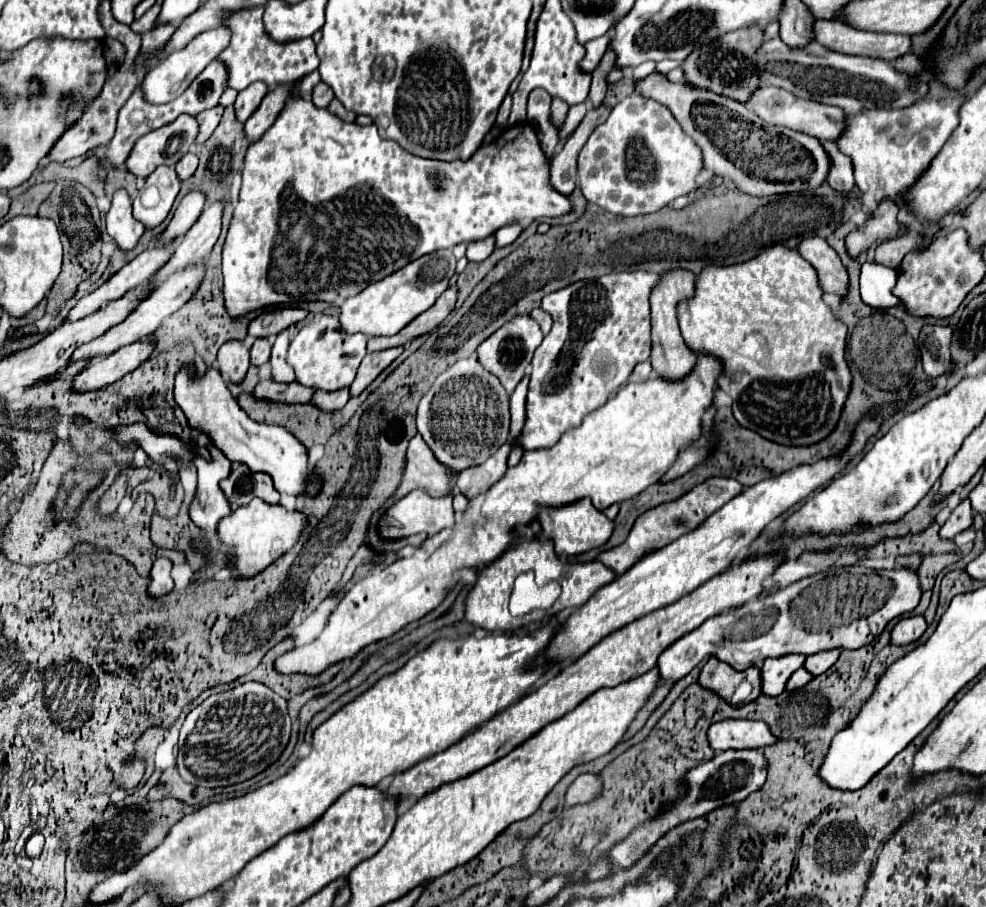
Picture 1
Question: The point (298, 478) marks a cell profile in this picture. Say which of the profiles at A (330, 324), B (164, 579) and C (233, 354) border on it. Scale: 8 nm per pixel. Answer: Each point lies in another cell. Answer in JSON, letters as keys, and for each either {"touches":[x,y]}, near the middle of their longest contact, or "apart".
{"A":"apart","B":"apart","C":{"touches":[220,375]}}

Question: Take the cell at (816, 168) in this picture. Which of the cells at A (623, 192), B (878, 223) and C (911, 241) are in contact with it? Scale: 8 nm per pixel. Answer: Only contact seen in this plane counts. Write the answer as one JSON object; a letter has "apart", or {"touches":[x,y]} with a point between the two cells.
{"A":{"touches":[677,123]},"B":"apart","C":"apart"}

